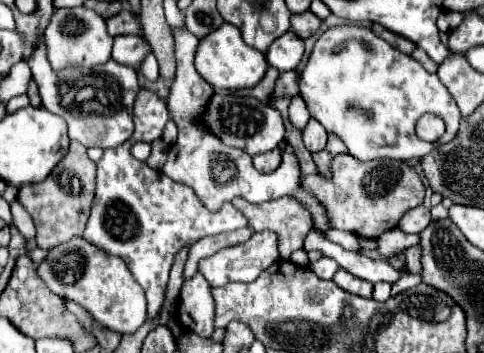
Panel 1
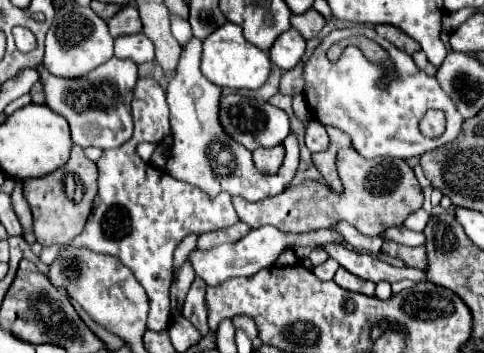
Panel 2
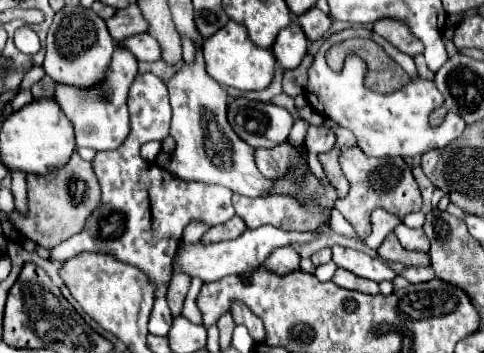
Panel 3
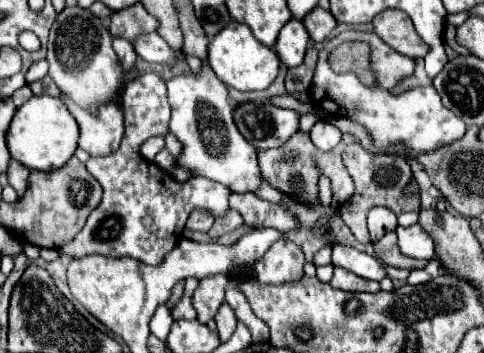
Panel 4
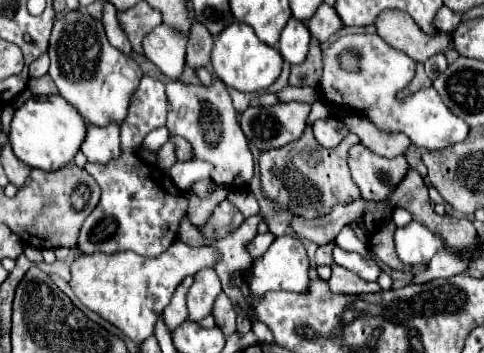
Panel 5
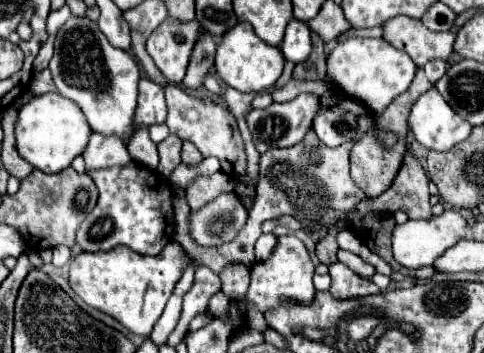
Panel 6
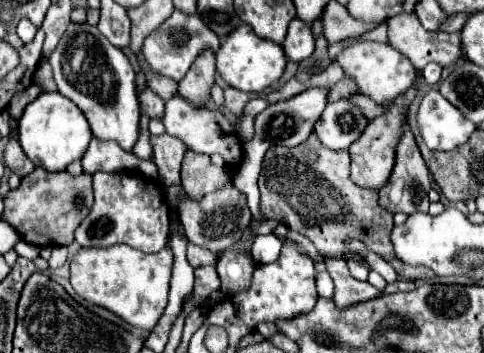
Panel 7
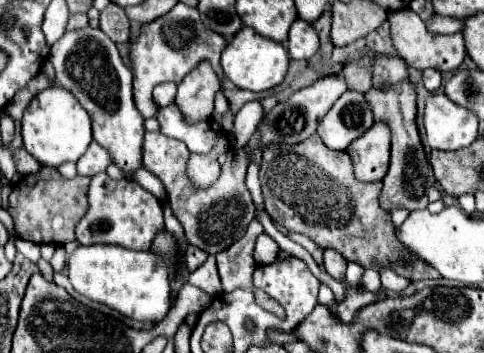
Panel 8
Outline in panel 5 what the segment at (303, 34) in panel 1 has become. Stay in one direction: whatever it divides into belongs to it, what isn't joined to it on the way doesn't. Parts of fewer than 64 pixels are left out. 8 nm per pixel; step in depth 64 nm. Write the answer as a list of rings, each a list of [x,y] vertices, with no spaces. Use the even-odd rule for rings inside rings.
[[[322,4],[318,8],[318,12],[308,20],[308,30],[314,38],[318,38],[320,42],[326,42],[330,40],[332,34],[336,34],[340,28],[342,28],[342,20],[340,16],[336,14],[336,8],[334,6],[328,6],[328,4]]]

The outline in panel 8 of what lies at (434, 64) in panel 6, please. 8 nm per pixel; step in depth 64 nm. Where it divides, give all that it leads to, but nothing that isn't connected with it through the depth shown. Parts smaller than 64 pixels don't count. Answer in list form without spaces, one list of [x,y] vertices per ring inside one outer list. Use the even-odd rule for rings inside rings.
[[[434,68],[424,70],[424,86],[426,86],[428,92],[440,90],[440,86],[442,86],[442,76],[440,76],[440,72],[436,72]]]

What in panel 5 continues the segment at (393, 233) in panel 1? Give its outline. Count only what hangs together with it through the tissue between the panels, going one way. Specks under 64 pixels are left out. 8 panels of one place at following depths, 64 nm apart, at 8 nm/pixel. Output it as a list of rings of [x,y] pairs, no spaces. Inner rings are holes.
[[[414,220],[402,228],[396,228],[394,244],[398,258],[408,266],[428,264],[432,256],[446,246],[440,234],[428,230],[428,226]]]

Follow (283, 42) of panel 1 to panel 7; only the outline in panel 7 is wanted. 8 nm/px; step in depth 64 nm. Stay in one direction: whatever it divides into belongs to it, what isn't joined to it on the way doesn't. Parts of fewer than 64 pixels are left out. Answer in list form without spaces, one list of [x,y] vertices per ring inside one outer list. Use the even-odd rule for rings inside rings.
[[[294,18],[290,28],[288,28],[288,34],[286,34],[286,40],[282,44],[288,60],[294,60],[294,62],[302,62],[306,60],[308,56],[312,56],[314,52],[314,36],[312,36],[312,30],[310,30],[310,24],[302,22],[300,18]]]

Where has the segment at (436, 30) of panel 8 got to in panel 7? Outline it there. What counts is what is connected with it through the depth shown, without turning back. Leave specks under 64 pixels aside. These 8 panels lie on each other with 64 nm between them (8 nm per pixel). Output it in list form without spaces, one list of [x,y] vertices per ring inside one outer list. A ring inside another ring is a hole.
[[[456,14],[456,16],[448,16],[448,18],[442,22],[442,26],[440,26],[438,30],[442,30],[442,32],[460,32],[460,30],[464,28],[466,18],[468,18],[468,14]]]

